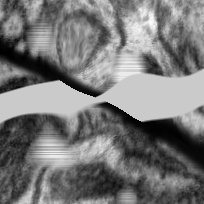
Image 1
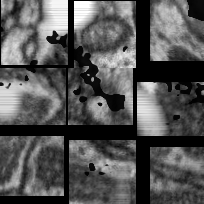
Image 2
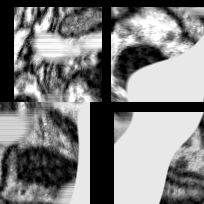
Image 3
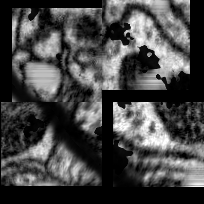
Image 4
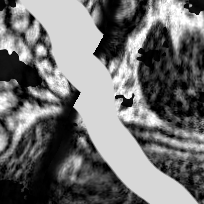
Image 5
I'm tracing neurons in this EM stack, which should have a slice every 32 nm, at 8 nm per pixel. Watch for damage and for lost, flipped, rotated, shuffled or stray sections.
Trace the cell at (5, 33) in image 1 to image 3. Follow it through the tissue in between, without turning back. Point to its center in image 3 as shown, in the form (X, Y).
(31, 12)

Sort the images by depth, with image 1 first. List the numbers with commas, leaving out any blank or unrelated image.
1, 2, 3, 4, 5

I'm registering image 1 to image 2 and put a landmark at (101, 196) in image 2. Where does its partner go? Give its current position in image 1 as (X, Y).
(112, 194)

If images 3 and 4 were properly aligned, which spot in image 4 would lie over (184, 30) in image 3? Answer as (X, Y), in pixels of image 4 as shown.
(157, 29)

